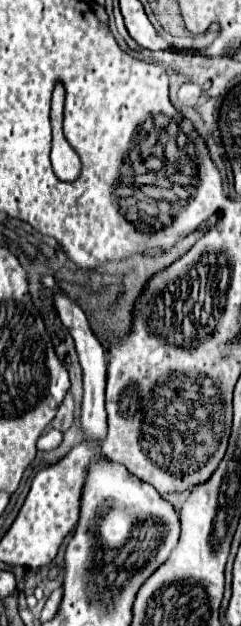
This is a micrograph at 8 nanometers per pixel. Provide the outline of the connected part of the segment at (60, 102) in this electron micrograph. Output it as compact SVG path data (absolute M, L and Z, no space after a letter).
M56 82L54 92L52 92L52 112L50 112L50 122L52 122L52 168L56 176L64 182L72 182L80 174L80 158L70 146L70 142L64 138L62 132L62 112L64 112L64 96L66 90L62 82Z

